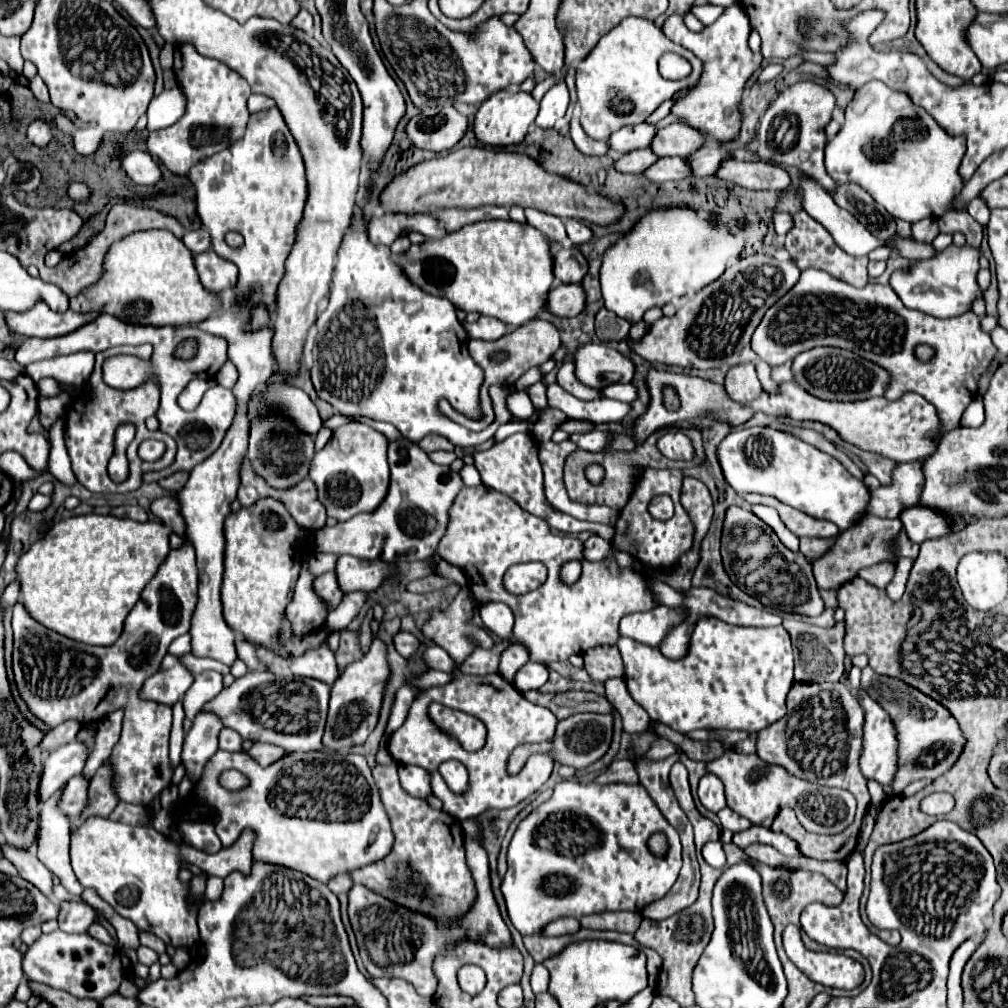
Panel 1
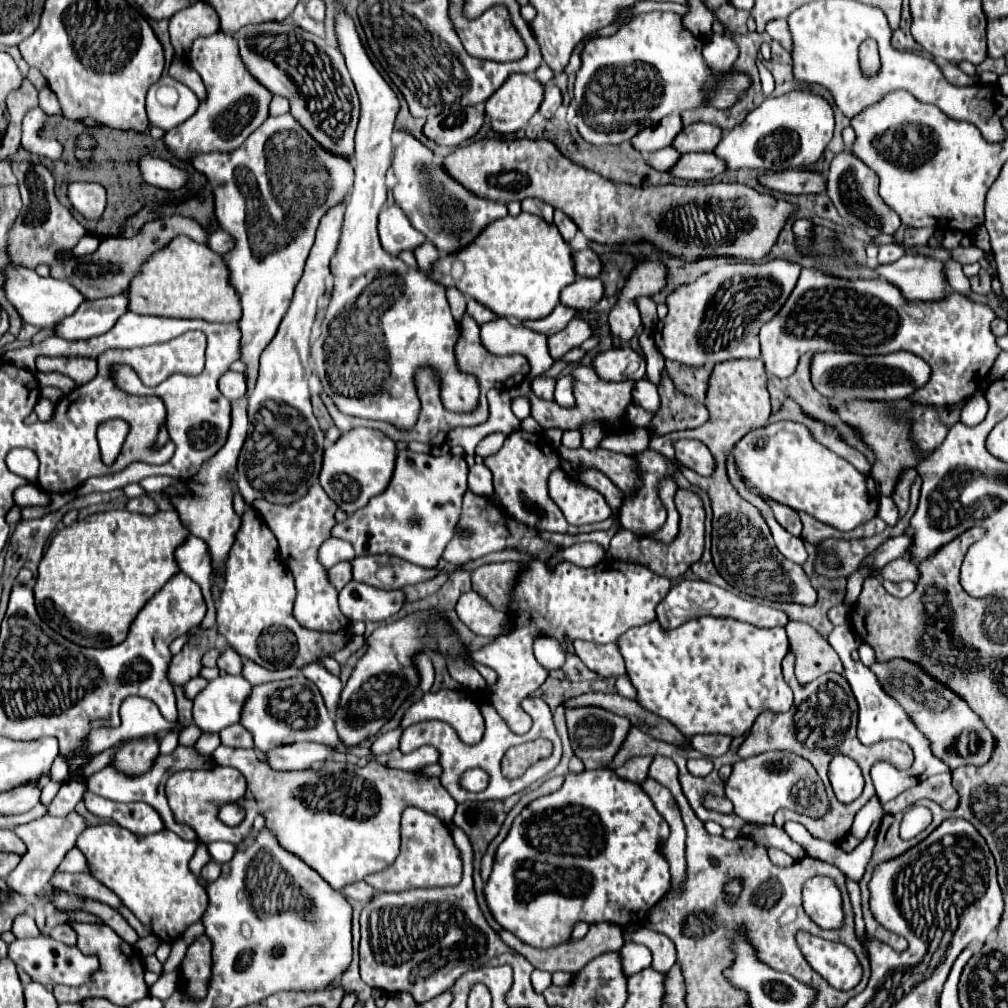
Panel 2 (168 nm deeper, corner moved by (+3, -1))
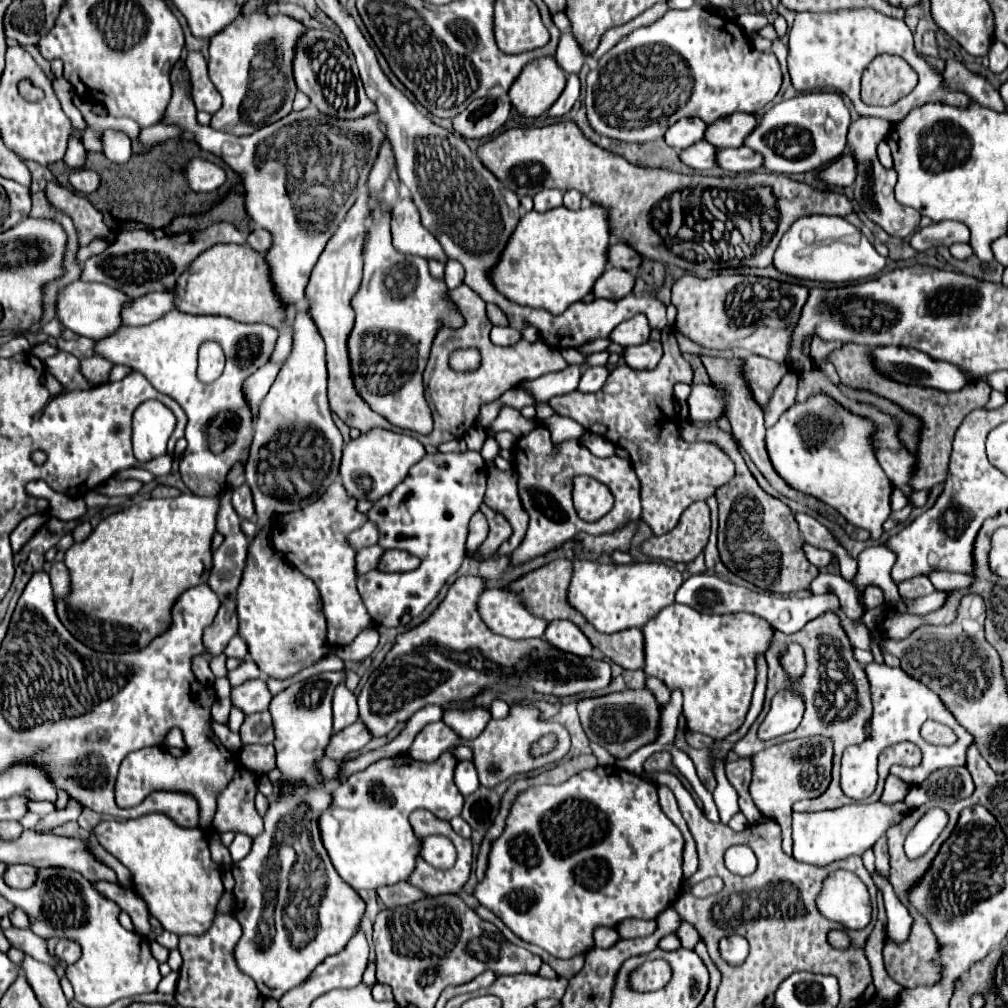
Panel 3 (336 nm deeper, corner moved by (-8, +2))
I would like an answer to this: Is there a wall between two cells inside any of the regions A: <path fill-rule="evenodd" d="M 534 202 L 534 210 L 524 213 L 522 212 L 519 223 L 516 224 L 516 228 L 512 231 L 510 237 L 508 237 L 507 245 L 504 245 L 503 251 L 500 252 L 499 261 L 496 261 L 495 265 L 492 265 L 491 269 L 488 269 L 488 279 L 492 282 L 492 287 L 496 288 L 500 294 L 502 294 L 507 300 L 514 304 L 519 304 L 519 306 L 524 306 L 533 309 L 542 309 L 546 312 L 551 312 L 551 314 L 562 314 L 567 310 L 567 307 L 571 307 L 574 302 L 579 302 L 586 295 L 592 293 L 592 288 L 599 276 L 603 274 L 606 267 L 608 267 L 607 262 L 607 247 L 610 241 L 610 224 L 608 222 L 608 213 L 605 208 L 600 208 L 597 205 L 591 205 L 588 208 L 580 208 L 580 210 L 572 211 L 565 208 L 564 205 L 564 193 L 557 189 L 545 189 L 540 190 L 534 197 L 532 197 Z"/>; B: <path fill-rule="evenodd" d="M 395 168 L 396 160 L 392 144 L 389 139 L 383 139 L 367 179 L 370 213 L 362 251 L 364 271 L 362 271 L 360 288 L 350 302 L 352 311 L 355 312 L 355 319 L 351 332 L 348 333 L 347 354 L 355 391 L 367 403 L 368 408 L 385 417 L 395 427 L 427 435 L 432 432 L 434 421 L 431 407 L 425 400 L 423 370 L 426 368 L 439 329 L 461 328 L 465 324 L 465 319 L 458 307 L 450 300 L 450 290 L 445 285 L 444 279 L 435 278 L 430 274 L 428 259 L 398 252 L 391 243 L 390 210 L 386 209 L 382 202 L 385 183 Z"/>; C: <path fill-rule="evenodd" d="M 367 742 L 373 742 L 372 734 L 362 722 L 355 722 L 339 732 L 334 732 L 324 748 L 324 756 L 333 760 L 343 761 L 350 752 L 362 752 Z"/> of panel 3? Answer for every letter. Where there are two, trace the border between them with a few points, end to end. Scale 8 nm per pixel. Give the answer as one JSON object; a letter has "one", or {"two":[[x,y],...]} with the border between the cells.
{"A":{"two":[[564,205],[559,205],[545,211],[534,210]]},"B":"one","C":"one"}

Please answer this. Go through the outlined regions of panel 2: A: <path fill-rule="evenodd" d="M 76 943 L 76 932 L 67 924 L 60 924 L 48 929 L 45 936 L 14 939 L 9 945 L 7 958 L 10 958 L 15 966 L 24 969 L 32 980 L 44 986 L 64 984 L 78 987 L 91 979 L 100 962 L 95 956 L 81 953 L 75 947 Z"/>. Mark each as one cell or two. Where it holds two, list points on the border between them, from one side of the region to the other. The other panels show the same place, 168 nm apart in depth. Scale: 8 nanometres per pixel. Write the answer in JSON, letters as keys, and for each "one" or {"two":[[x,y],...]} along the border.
{"A":{"two":[[47,934],[56,940],[74,946]]}}

